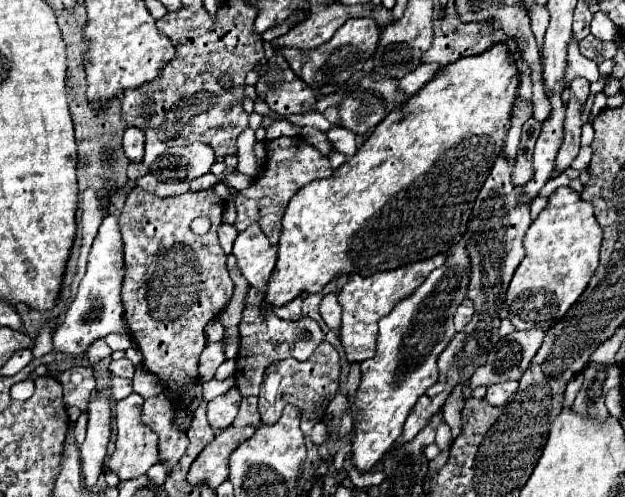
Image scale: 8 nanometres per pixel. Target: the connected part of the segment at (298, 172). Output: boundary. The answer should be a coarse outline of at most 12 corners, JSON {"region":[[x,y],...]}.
{"region":[[303,137],[267,143],[267,171],[235,197],[235,229],[277,245],[289,199],[331,177]]}

